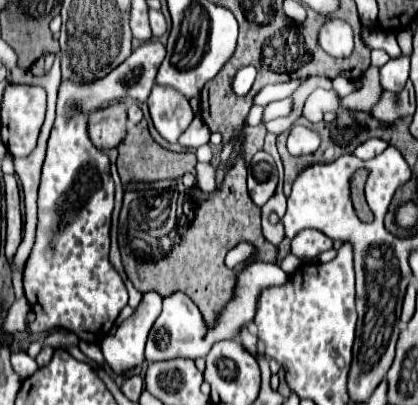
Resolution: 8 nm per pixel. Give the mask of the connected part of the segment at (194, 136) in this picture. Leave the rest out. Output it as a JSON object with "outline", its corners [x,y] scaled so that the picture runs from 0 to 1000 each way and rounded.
{"outline":[[[471,286],[471,296],[462,296],[462,304],[447,314],[447,323],[428,338],[428,353],[438,363],[452,363],[452,368],[471,368],[490,353],[500,353],[500,314],[488,304],[481,286]]]}

